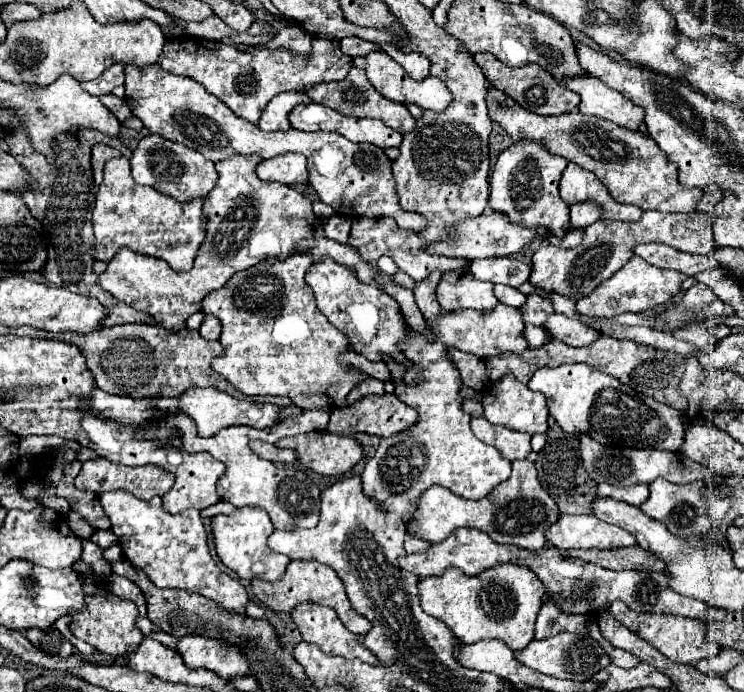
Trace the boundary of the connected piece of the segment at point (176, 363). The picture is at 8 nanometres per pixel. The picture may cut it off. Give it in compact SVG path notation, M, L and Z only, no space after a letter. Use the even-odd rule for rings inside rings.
M127 323L115 327L103 327L99 333L77 335L77 333L45 333L35 327L15 327L23 329L21 335L35 335L41 339L55 339L77 345L87 359L87 367L93 373L97 385L111 395L127 395L133 399L145 397L179 397L179 393L191 387L215 387L235 399L245 399L229 381L211 369L211 357L219 357L223 347L219 341L207 341L199 331L181 329L179 333L169 333L161 325L141 325ZM105 357L105 365L103 365Z

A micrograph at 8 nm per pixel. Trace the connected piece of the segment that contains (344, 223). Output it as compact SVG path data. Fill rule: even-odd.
M333 215L325 223L325 229L327 229L329 237L335 239L335 241L339 241L339 243L347 243L349 227L351 227L351 219L347 219L343 215Z

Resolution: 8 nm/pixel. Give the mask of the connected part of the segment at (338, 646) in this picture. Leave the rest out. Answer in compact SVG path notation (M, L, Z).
M303 603L297 605L295 611L291 611L291 617L301 631L303 641L319 645L325 653L331 655L341 655L347 659L359 657L365 663L377 665L377 657L361 645L361 637L345 629L345 625L331 607Z

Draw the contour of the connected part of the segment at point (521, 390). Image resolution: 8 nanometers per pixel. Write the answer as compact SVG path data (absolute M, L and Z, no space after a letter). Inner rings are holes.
M513 373L503 375L499 381L495 381L493 385L487 385L483 389L483 411L487 421L495 423L495 425L503 425L507 429L513 431L525 431L529 435L535 433L545 433L547 431L547 417L549 417L549 409L547 409L547 401L543 393L535 393L531 391L525 383L521 383Z

